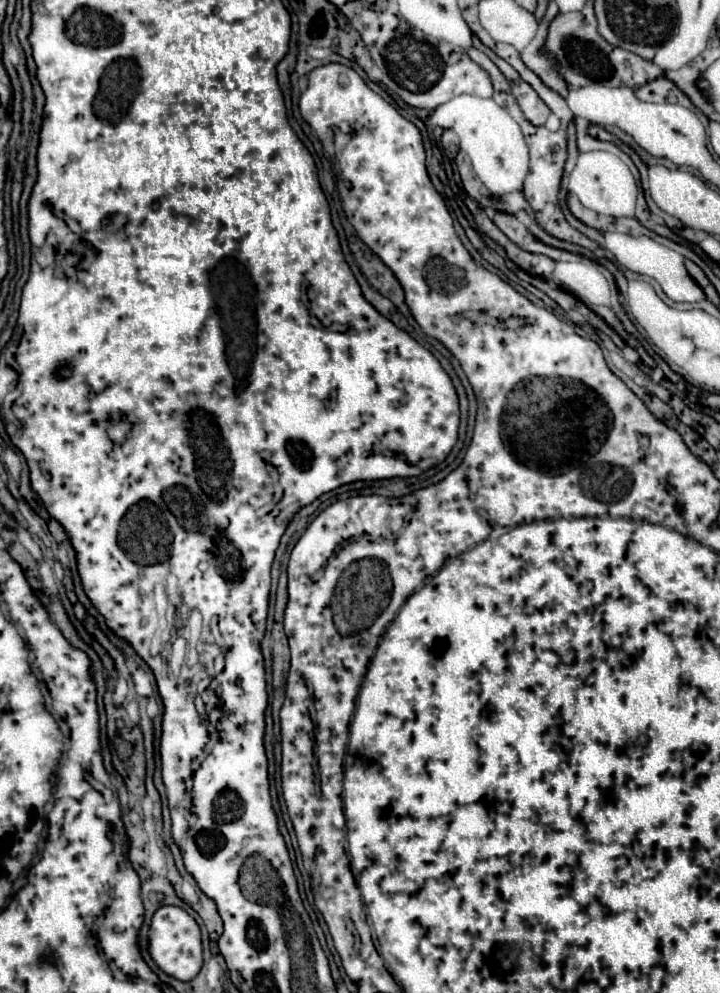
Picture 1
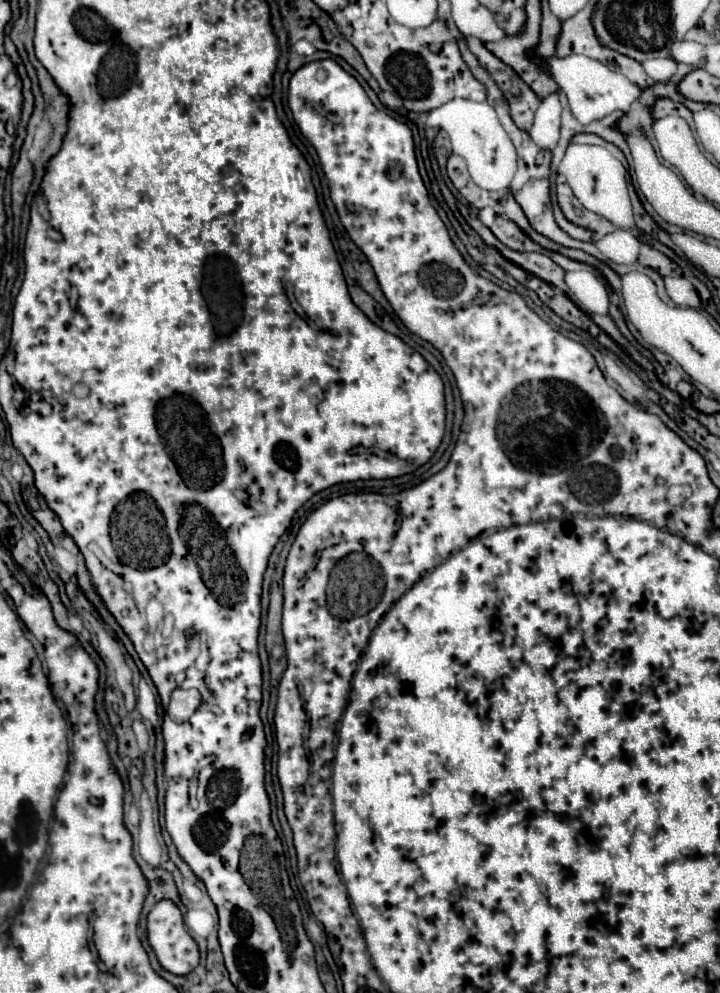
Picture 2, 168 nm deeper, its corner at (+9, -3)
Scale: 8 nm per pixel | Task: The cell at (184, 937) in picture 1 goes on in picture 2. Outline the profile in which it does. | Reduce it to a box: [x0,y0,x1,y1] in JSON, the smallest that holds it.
[148,900,200,976]

